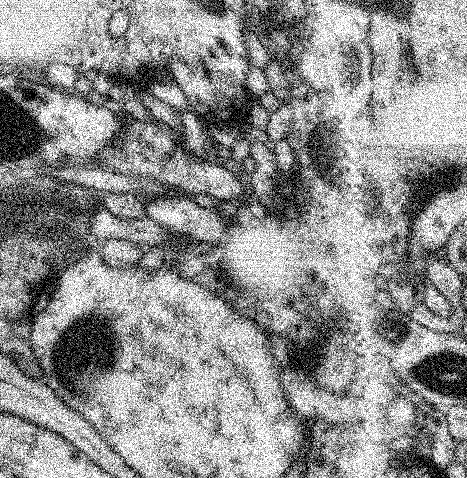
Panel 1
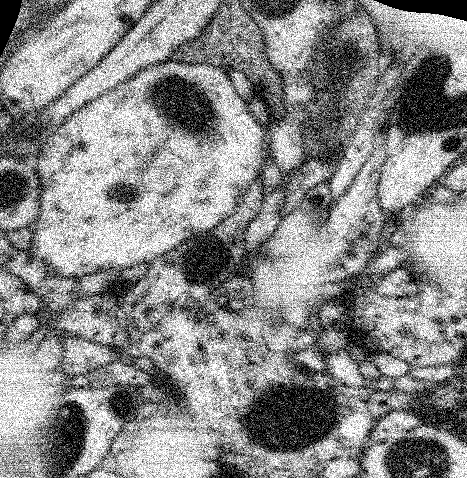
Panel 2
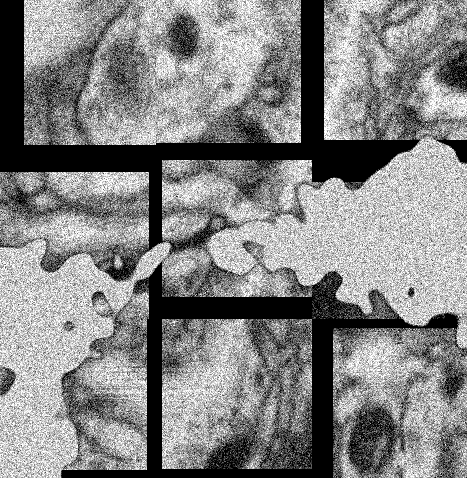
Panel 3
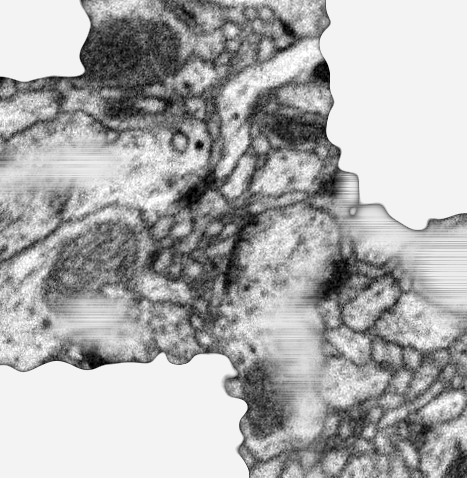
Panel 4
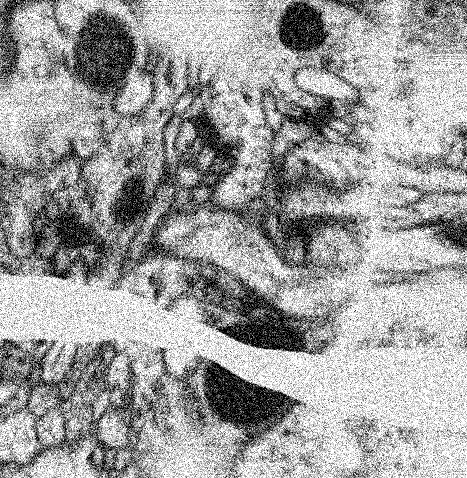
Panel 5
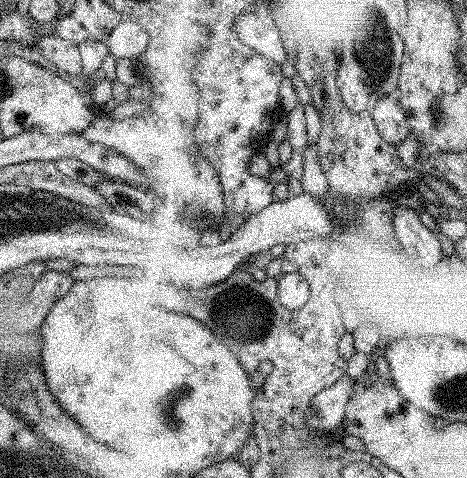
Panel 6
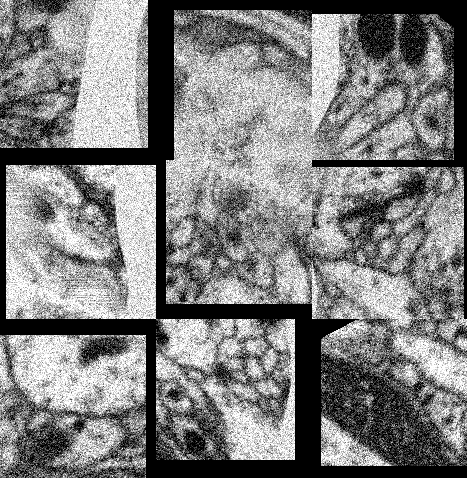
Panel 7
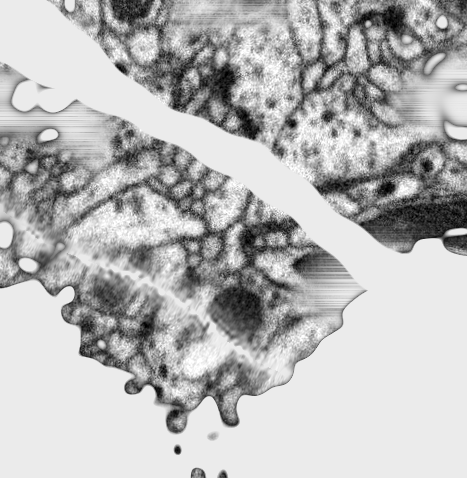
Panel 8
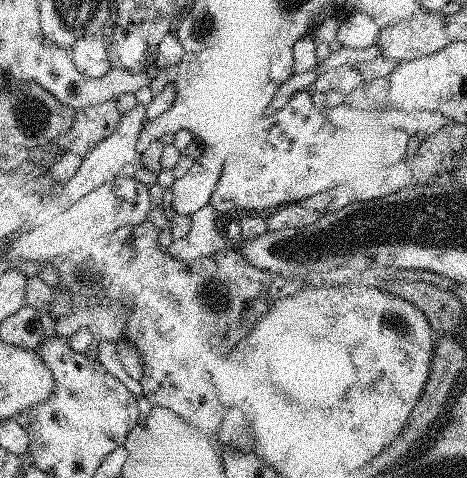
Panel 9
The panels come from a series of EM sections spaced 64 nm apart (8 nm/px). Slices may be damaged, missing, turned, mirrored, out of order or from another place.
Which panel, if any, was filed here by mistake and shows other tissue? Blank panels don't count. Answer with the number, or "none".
4

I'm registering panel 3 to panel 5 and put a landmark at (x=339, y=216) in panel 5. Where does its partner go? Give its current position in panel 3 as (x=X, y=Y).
(x=142, y=290)

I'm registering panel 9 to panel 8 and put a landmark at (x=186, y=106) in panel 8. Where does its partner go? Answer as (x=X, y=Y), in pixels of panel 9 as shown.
(x=140, y=123)

